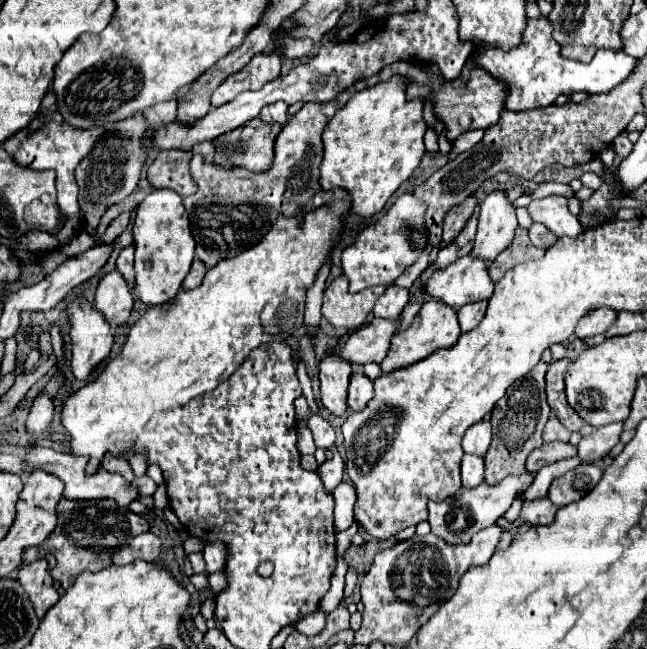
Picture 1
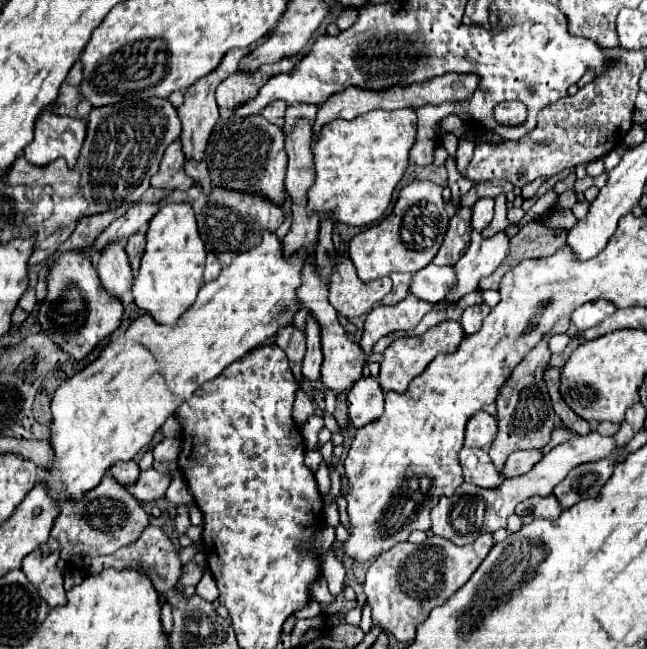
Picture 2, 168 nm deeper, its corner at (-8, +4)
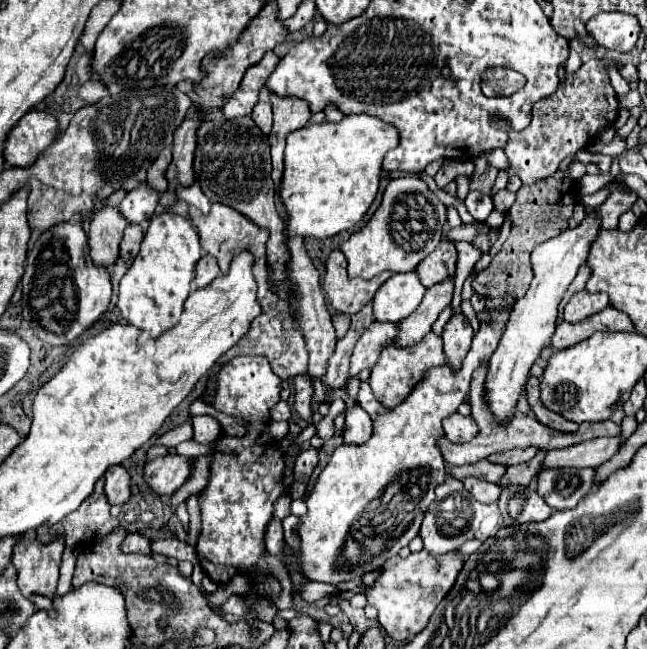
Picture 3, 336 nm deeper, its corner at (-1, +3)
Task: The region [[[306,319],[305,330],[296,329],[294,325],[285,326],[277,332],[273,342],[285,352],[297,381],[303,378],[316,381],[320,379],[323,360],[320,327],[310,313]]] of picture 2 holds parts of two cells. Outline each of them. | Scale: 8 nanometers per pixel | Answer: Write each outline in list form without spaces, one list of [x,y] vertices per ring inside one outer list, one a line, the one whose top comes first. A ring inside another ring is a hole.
[[[310,313],[306,318],[307,327],[305,327],[306,336],[306,354],[303,357],[302,375],[308,380],[316,381],[320,379],[320,370],[323,360],[323,351],[321,349],[320,327],[316,318]]]
[[[294,325],[285,326],[277,332],[276,339],[273,342],[278,348],[283,349],[289,359],[293,375],[296,376],[297,381],[301,381],[304,378],[302,375],[302,363],[303,357],[306,354],[306,336],[304,330],[296,329]]]

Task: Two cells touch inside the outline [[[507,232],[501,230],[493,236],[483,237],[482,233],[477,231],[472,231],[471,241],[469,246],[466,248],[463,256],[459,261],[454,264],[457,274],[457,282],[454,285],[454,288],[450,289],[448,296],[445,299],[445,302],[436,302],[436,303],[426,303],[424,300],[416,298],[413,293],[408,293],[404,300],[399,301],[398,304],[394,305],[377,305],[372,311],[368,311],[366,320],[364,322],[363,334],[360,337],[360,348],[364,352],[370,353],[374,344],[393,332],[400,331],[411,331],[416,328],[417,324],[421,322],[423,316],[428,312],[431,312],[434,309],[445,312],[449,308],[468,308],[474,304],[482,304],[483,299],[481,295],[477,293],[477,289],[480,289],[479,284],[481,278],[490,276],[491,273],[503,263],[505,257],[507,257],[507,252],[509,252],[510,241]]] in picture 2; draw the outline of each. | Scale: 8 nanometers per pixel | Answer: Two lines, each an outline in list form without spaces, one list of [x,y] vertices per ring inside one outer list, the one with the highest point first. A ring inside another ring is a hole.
[[[473,230],[466,252],[454,264],[457,282],[450,289],[445,302],[456,303],[456,300],[480,289],[481,278],[490,276],[507,257],[511,240],[505,230],[488,237]]]
[[[471,292],[463,296],[456,303],[436,302],[426,303],[424,300],[416,298],[413,293],[408,293],[404,300],[394,305],[377,305],[372,311],[368,311],[364,322],[363,334],[360,337],[360,348],[364,352],[370,353],[374,344],[393,332],[411,331],[421,322],[423,316],[434,309],[445,312],[449,308],[468,308],[474,304],[482,304],[481,295]]]

